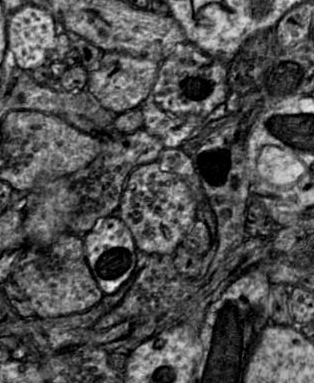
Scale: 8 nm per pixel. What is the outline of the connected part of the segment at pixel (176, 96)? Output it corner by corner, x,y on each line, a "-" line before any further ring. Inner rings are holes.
186,41
161,62
151,94
157,106
167,113
195,114
205,118
217,107
224,106
230,93
227,74
228,64

